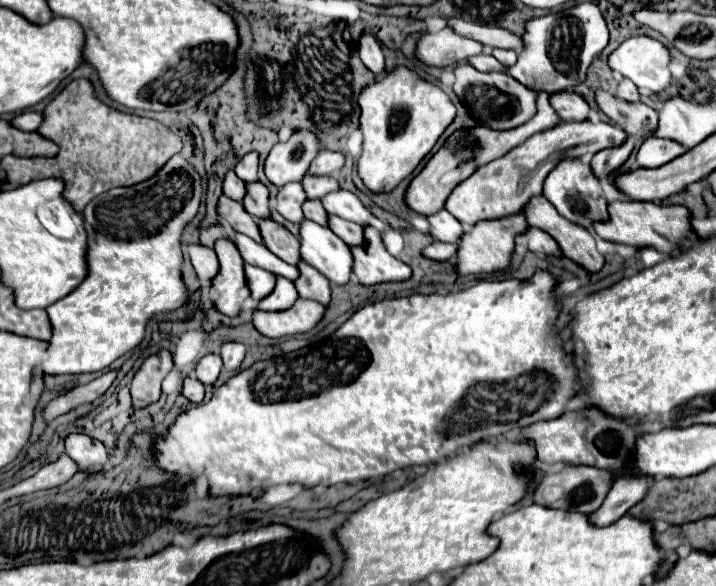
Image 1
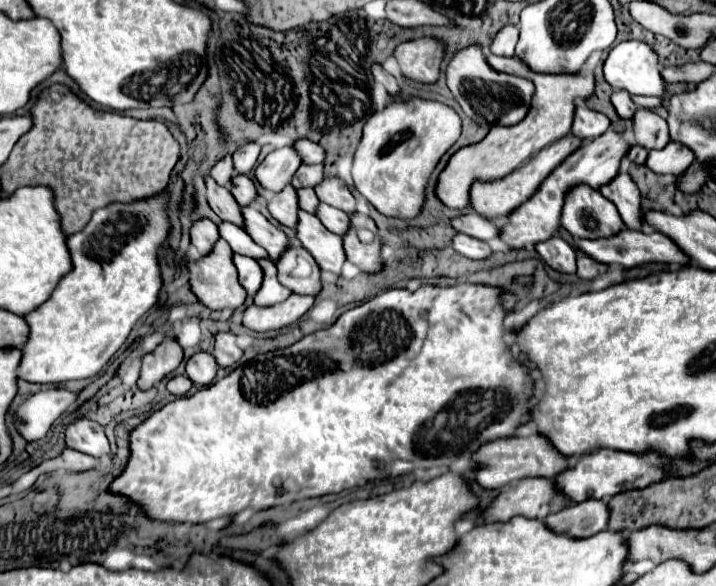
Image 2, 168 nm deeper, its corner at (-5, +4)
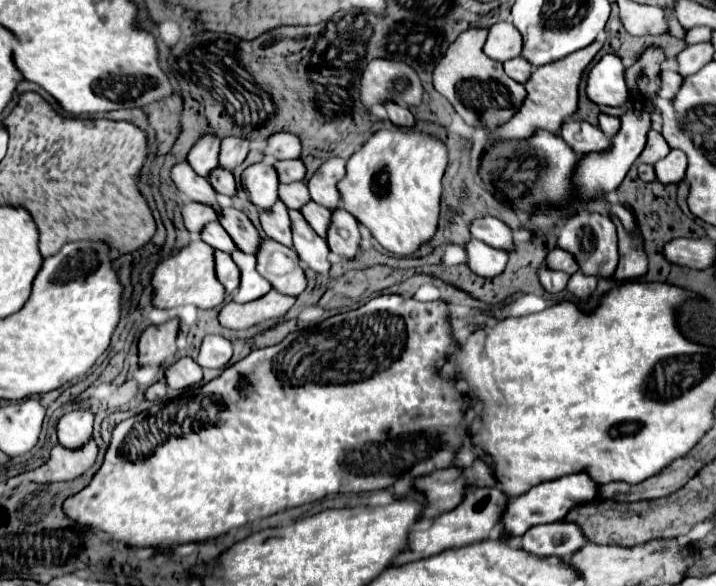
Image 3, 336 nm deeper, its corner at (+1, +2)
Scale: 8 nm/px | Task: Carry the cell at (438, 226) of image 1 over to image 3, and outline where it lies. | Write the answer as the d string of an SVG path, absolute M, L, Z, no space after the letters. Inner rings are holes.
M486 216L478 218L470 224L470 234L476 240L482 240L484 244L492 248L502 248L502 250L512 250L512 230L498 218Z

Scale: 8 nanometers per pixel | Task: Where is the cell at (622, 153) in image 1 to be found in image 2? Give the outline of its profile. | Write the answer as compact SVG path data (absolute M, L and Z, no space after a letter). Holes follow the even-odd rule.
M620 172L610 184L600 188L602 196L606 196L618 208L626 228L642 230L642 212L640 212L640 190L632 182L626 172Z

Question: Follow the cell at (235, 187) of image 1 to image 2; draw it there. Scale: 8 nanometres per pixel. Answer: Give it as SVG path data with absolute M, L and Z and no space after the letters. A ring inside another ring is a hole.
M224 156L224 158L220 158L214 166L212 166L212 170L210 170L210 176L220 184L220 186L224 186L224 188L230 188L232 186L232 174L234 174L234 170L232 170L232 156Z

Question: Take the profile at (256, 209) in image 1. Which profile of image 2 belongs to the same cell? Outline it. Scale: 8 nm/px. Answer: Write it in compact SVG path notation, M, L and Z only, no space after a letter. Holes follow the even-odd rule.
M236 174L234 176L234 184L230 188L232 196L236 198L236 202L240 206L248 206L254 202L256 198L256 188L254 188L254 182L248 178L248 176L242 176L242 174Z

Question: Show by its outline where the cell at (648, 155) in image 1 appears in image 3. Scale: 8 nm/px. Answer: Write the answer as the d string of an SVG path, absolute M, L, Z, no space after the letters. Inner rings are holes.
M670 150L666 158L654 164L656 178L664 184L678 184L686 172L686 154L682 150Z

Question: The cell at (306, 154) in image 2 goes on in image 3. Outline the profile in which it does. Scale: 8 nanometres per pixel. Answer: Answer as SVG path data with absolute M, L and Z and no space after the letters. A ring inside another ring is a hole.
M280 132L268 138L268 148L264 154L274 160L296 160L302 156L302 142L294 134Z

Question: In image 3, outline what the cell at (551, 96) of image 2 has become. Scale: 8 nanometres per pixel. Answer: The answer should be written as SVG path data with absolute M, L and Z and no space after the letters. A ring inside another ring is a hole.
M596 40L596 42L592 42L592 46L586 46L584 50L564 58L564 62L552 62L552 66L540 66L540 70L534 70L530 80L524 84L528 96L526 96L522 108L514 114L514 118L510 122L492 130L490 138L494 142L498 142L498 140L528 140L538 130L548 130L548 132L556 134L558 128L562 126L562 122L578 110L578 86L582 80L582 72L586 70L586 66L592 62L592 58L596 56L596 52L600 48L602 48L602 40Z

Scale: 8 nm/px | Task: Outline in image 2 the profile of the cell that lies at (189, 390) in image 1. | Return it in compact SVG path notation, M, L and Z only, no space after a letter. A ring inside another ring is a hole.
M174 376L168 384L166 384L168 392L174 396L186 396L188 390L192 388L192 382L188 380L188 376Z

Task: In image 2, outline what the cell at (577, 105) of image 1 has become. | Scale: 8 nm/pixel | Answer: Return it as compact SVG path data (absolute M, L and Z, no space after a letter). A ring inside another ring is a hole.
M578 106L570 134L580 136L582 140L594 140L594 138L602 136L608 126L610 126L610 120L604 114L594 112L586 106Z

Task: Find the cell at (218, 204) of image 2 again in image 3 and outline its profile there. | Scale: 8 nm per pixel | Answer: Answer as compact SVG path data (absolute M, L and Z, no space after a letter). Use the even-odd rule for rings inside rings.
M180 162L172 168L172 180L174 184L178 186L180 192L184 192L190 200L194 202L202 202L210 208L214 208L214 212L220 216L222 214L222 208L220 204L216 202L216 190L212 188L212 184L208 180L204 180L202 176L198 176L190 166L188 162Z

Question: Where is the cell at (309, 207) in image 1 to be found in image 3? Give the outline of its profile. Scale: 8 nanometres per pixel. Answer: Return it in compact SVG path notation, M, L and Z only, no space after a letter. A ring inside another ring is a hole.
M294 182L294 184L280 184L280 200L288 208L300 210L304 204L308 204L310 194L304 182Z

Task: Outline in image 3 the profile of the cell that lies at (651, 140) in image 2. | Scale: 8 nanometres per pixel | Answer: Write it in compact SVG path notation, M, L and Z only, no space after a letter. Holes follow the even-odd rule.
M650 130L650 132L648 132L648 144L646 144L646 148L642 150L642 154L640 154L640 162L644 162L644 164L654 164L654 162L658 162L660 158L664 158L668 152L670 152L670 146L668 146L668 142L664 140L664 136L662 136L660 132L656 132L656 130Z

